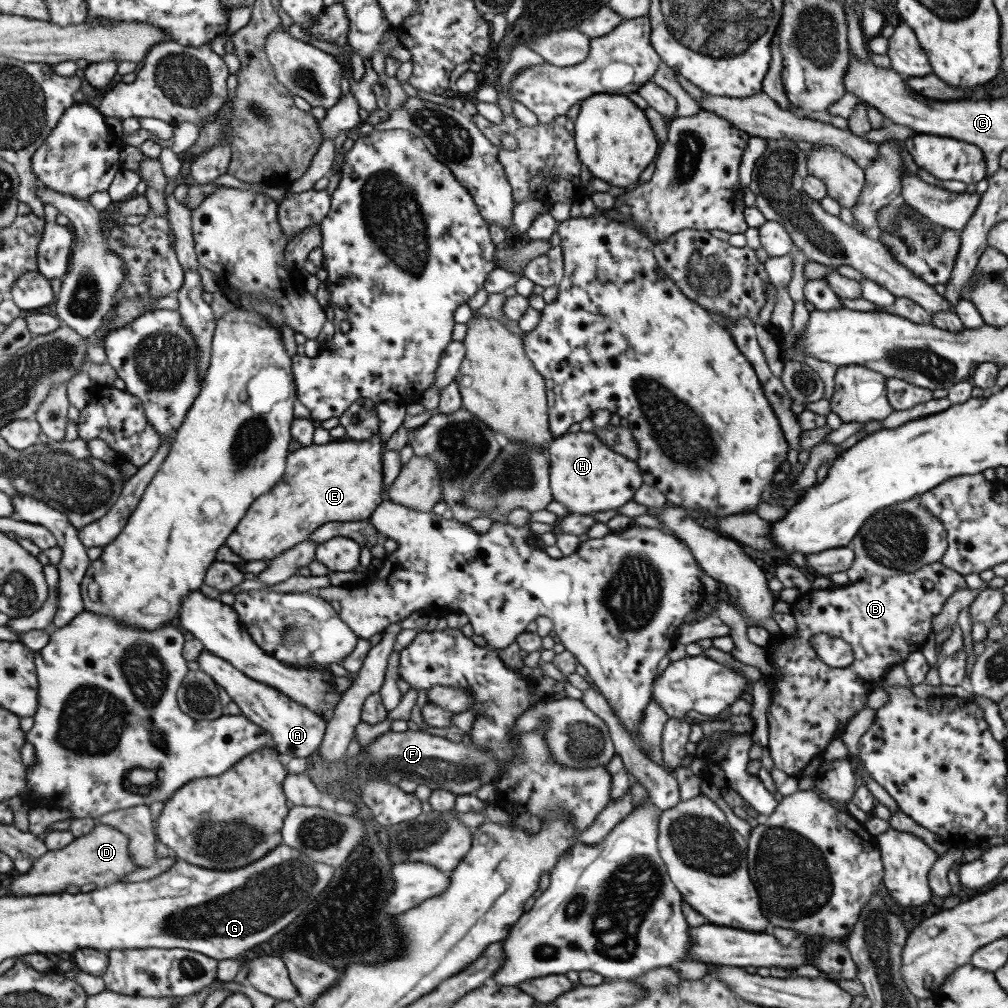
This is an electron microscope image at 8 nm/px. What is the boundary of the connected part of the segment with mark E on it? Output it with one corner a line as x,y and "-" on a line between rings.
377,433
368,440
330,440
328,444
312,444
289,453
286,472
282,478
272,487
271,491
256,498
256,502
246,511
246,516
240,520
240,524
226,539
226,546
245,562
270,560
294,545
306,541
308,535
312,535
312,532
326,523
365,521
383,501
382,448
385,448
385,444
382,443
380,433

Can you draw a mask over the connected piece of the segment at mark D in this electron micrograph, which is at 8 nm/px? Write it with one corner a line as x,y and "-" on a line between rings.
102,823
94,826
88,834
75,837
68,846
60,850
46,851
34,861
32,869
14,875
8,887
8,896
36,896
62,893
68,886
84,886
94,882
96,888
125,881
134,869
140,868
128,852
128,836
117,828

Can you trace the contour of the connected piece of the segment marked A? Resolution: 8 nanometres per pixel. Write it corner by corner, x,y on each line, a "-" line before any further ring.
204,650
197,659
200,669
212,677
217,685
228,693
232,701
240,708
242,715
250,722
264,728
272,734
278,754
285,759
308,758
318,750
326,732
327,721
314,711
297,704
282,692
248,678
240,670
232,667
226,660

